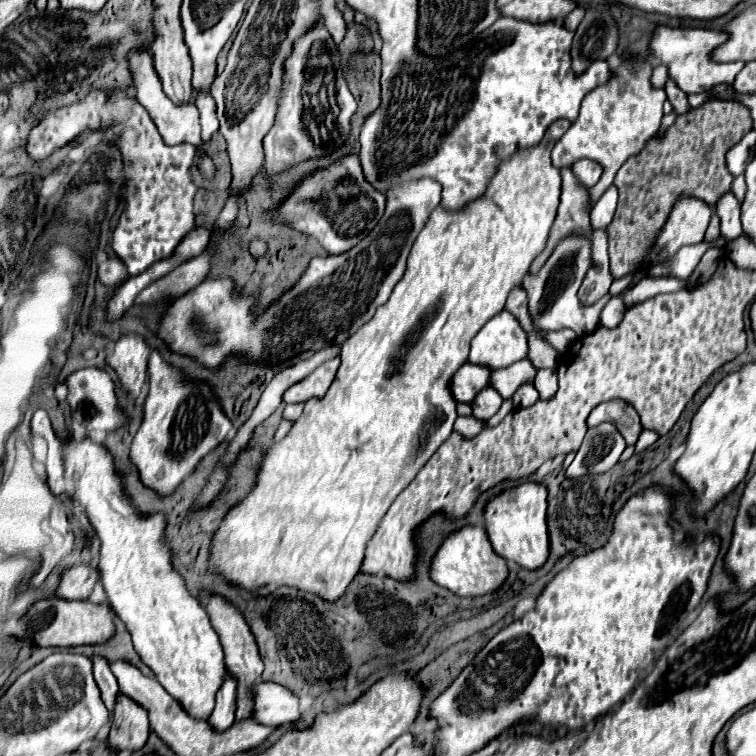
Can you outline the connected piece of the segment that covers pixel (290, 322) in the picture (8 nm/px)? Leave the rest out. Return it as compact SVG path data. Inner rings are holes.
M420 179L412 183L402 183L398 187L392 187L386 193L386 213L378 221L378 225L350 251L344 251L340 255L328 255L328 257L314 257L310 261L308 271L302 275L302 279L276 303L272 305L264 315L254 317L250 313L252 297L238 297L232 291L230 279L208 279L200 283L196 289L188 291L180 299L174 301L174 305L166 311L162 329L158 335L176 351L192 355L206 367L220 365L226 355L230 353L242 353L254 361L284 361L288 357L300 355L304 351L318 351L328 343L344 343L362 323L372 319L376 307L380 307L392 293L396 281L402 277L406 269L406 257L412 249L412 243L416 241L416 235L426 225L430 213L440 203L440 191L442 187L432 179ZM198 317L198 323L204 323L206 331L196 333L196 327L190 327L188 321L194 321Z

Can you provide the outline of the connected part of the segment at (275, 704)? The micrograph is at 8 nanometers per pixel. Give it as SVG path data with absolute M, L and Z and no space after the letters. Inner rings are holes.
M260 681L252 687L252 717L268 727L276 727L298 719L298 697L278 683Z

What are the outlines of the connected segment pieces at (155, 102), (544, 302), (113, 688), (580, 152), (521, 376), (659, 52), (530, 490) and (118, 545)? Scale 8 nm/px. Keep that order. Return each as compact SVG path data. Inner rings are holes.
M138 51L130 55L130 67L134 73L134 87L136 87L136 99L140 101L142 107L150 113L150 119L156 123L158 132L166 141L167 145L178 145L181 143L190 143L197 148L201 148L204 143L201 139L201 125L199 122L199 112L194 104L174 105L170 99L164 95L162 83L154 71L152 57L150 53Z
M566 237L564 241L558 243L558 247L550 255L550 259L542 267L542 271L538 275L532 275L532 277L528 275L524 279L522 287L528 291L528 297L530 297L530 313L534 317L534 323L540 329L554 331L554 329L568 327L568 329L576 329L578 337L594 331L594 327L598 325L602 308L610 301L612 296L609 293L606 294L605 298L597 301L596 305L592 305L592 307L576 305L576 291L578 291L578 287L580 287L590 265L592 265L590 243L584 237Z
M94 655L92 661L94 661L94 679L102 691L102 699L106 703L106 707L112 711L114 701L116 701L116 693L118 693L118 683L116 683L116 677L112 675L110 661L102 655Z
M626 53L622 57L626 61L620 67L620 77L612 75L612 79L606 85L596 87L594 91L590 91L584 97L578 119L570 125L570 129L562 135L562 139L552 149L552 163L560 170L570 167L585 157L598 161L604 167L604 173L600 177L598 185L588 189L590 207L610 187L610 183L614 181L614 175L622 167L622 163L630 155L638 153L640 147L644 147L644 143L660 129L662 103L664 103L664 113L672 111L672 105L668 103L666 93L662 89L652 89L652 85L650 85L652 65L648 61L630 61L630 57Z
M524 359L524 361L518 361L506 369L500 369L500 371L492 371L492 379L490 379L490 385L504 397L512 397L514 391L522 385L522 383L532 383L534 377L536 377L538 369L532 365L530 359Z
M658 25L650 37L650 57L658 59L660 65L668 67L670 79L674 79L676 85L684 93L704 93L718 83L732 83L736 73L744 67L742 61L738 61L738 63L714 63L710 59L712 49L724 41L726 41L724 31L710 31L710 29L696 29L696 27L674 29L674 27Z
M522 483L514 491L502 491L488 499L484 507L484 523L494 551L526 569L538 569L548 557L546 527L546 487L544 483Z
M36 411L36 413L32 415L32 435L40 435L40 437L44 437L44 439L48 441L46 471L48 471L48 485L50 485L50 491L52 491L54 495L62 495L62 493L64 493L64 495L68 495L70 499L76 499L76 501L84 507L84 511L86 511L86 515L88 515L88 519L90 519L90 523L92 523L92 527L94 527L94 531L96 531L96 537L98 537L100 543L102 543L102 547L100 547L100 561L98 561L98 569L100 569L100 573L102 573L100 581L102 581L102 585L104 585L104 589L106 589L106 595L108 595L108 601L110 601L112 609L114 609L116 615L128 625L128 631L130 631L130 635L132 635L132 643L134 643L136 653L138 653L140 659L156 673L156 679L160 681L160 685L162 685L176 701L180 701L180 705L182 705L192 717L208 719L210 713L212 713L212 709L214 709L216 691L220 689L220 685L222 685L222 681L224 681L224 673L226 673L226 669L224 669L224 667L226 667L226 665L224 665L224 651L222 651L222 645L220 645L220 639L218 639L216 631L214 631L212 625L210 625L210 619L208 619L206 609L204 609L202 603L188 591L188 587L186 587L186 583L184 583L184 577L178 573L178 569L176 569L174 563L172 563L172 547L170 547L170 543L168 543L168 539L166 539L166 529L168 529L166 515L164 515L164 513L150 513L150 515L144 515L144 513L140 513L140 511L136 509L136 505L134 505L130 493L126 491L126 483L124 483L122 475L120 475L120 473L116 471L116 467L114 467L114 455L108 451L106 445L94 443L90 437L84 437L84 439L80 439L80 441L76 441L74 437L60 439L60 437L56 435L54 427L50 425L50 419L48 419L48 413L46 413L46 411Z

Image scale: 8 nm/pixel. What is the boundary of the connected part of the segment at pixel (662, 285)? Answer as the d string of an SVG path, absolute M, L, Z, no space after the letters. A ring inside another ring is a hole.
M650 278L642 279L631 289L625 289L618 296L621 296L624 305L628 308L636 303L642 302L657 294L673 293L684 288L684 280L678 278Z

